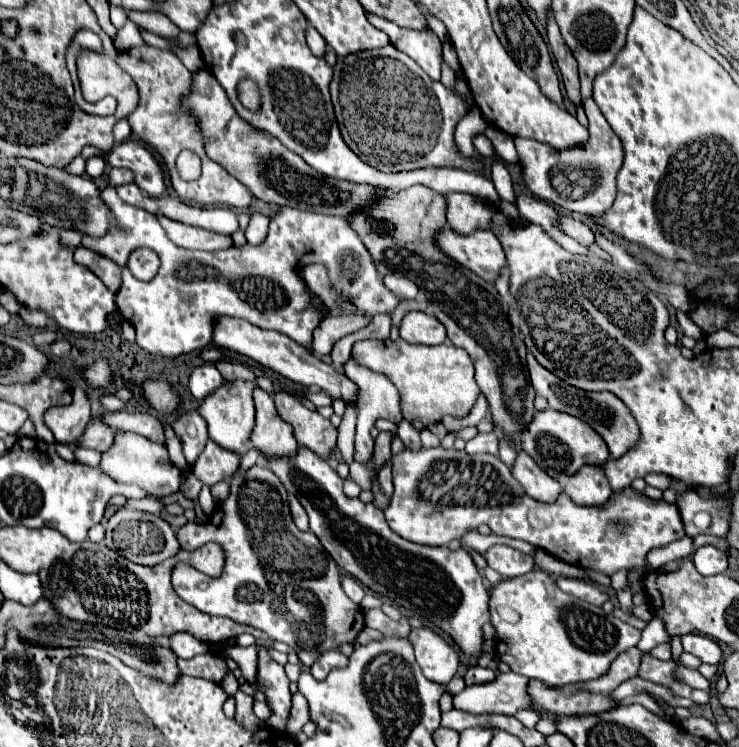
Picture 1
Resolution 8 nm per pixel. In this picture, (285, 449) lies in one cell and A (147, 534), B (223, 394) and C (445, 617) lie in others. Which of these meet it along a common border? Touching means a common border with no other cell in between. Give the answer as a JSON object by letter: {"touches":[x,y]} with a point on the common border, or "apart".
{"A":"apart","B":{"touches":[255,415]},"C":{"touches":[284,456]}}

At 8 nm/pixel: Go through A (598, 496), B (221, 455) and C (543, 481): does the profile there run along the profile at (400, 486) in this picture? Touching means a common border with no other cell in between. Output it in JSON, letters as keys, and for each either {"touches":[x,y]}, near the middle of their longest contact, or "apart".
{"A":{"touches":[586,505]},"B":"apart","C":{"touches":[527,493]}}

